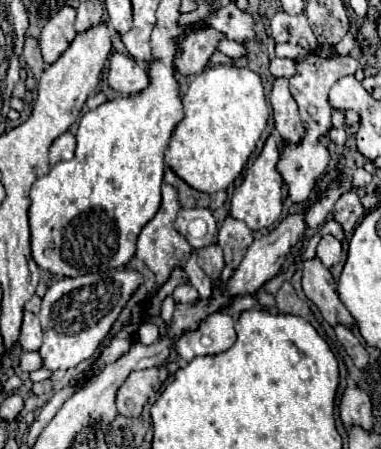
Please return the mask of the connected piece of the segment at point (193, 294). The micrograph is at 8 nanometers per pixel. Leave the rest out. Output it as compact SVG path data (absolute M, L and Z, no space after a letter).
M181 285L173 291L173 299L175 303L185 303L185 305L193 305L195 301L199 301L199 293L193 285Z

